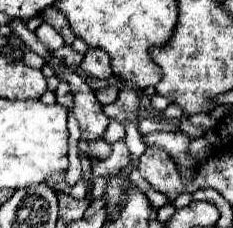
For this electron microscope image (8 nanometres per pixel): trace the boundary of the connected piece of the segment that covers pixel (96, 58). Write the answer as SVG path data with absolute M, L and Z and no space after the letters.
M89 48L89 52L85 54L83 62L81 62L81 70L93 78L101 78L101 80L107 80L113 76L111 72L111 64L109 64L109 56L99 50L99 48Z

